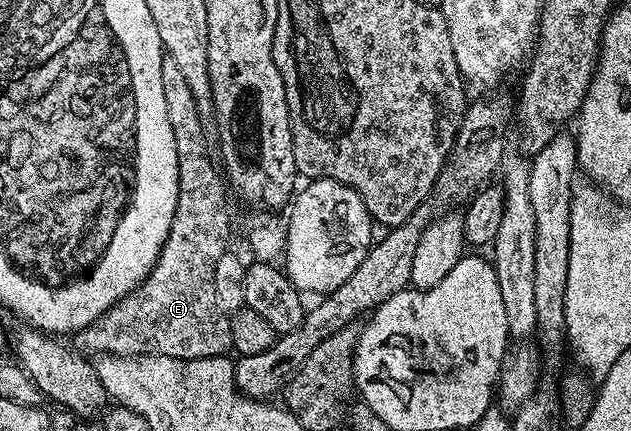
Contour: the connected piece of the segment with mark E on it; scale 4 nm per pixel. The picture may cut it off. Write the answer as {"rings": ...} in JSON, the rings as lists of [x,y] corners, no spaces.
{"rings":[[[163,61],[163,98],[167,100],[167,117],[171,121],[171,133],[175,133],[179,167],[179,197],[175,205],[175,217],[167,233],[161,255],[155,261],[145,282],[140,283],[127,297],[123,297],[107,313],[103,313],[91,325],[72,336],[71,343],[78,352],[97,351],[111,355],[166,355],[172,359],[206,359],[221,357],[232,348],[232,335],[227,329],[226,316],[215,305],[215,265],[219,257],[227,254],[225,242],[229,239],[229,207],[225,204],[226,182],[218,164],[209,156],[209,143],[205,140],[205,127],[201,124],[203,112],[191,97],[191,88],[183,81],[183,72],[175,61]]]}

